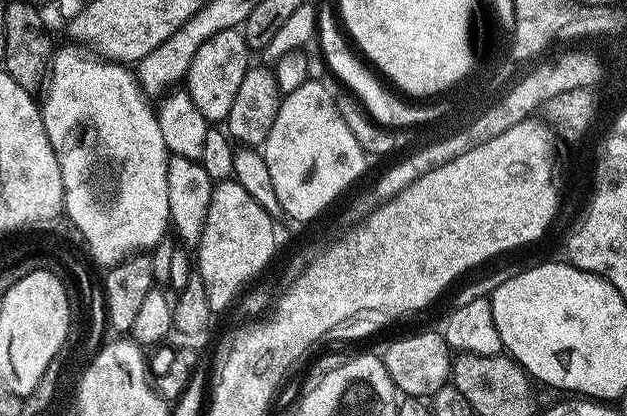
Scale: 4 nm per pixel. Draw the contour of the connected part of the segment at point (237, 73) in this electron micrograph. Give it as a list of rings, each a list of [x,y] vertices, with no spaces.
[[[236,28],[220,30],[220,34],[212,34],[212,38],[208,38],[208,42],[204,42],[200,50],[196,50],[196,58],[192,58],[192,64],[186,71],[184,91],[196,104],[196,110],[204,114],[206,121],[225,121],[232,110],[232,102],[236,99],[236,90],[240,90],[240,82],[244,80],[244,74],[252,67],[250,56],[252,56],[252,49],[247,46],[246,39]]]

